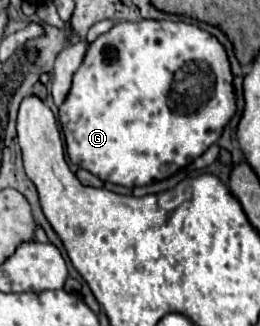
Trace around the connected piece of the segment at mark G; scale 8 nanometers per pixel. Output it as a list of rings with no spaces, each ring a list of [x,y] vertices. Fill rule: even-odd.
[[[156,19],[136,23],[120,21],[88,45],[84,61],[72,77],[68,97],[58,111],[66,151],[72,163],[114,185],[130,189],[148,185],[172,177],[220,139],[222,129],[236,111],[230,63],[218,39],[196,25]],[[108,45],[118,51],[118,59],[110,63],[104,59],[104,49]]]

